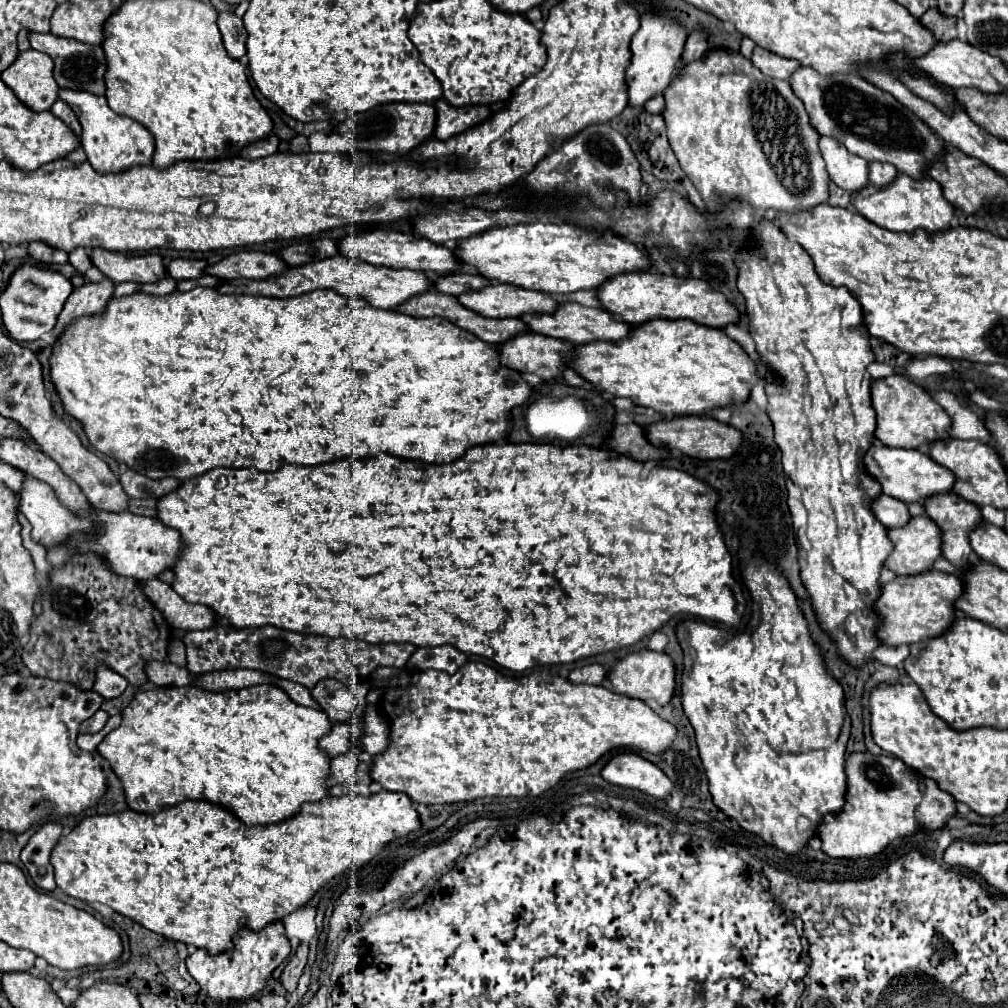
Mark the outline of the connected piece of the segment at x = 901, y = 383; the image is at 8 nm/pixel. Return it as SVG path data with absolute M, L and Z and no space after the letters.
M891 374L883 380L877 380L871 386L871 396L873 408L877 412L875 438L879 438L885 446L923 450L931 442L949 438L951 416L931 398L931 394L923 386L911 382L909 378L901 374Z

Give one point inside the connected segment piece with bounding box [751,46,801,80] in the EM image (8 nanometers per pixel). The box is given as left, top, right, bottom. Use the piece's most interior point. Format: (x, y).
(781, 68)

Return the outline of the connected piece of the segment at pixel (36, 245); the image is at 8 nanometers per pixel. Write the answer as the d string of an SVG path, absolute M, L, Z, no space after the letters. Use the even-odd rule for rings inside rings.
M31 242L29 244L29 254L37 264L53 264L53 250L49 246L45 246L43 242Z

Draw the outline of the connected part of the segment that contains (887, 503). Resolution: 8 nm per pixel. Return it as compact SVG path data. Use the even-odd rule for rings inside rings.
M881 496L873 502L873 512L877 516L877 520L889 528L899 528L899 526L907 526L911 520L911 514L907 510L905 502L897 502L897 498L889 498L889 496Z

